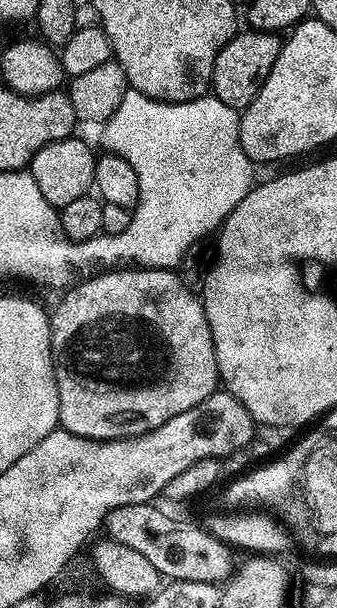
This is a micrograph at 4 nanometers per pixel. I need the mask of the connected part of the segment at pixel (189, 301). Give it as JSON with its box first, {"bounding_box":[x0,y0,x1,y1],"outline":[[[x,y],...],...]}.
{"bounding_box":[50,267,220,441],"outline":[[[120,267],[115,271],[100,271],[97,277],[89,276],[87,279],[81,280],[79,283],[71,286],[67,290],[68,293],[56,305],[56,310],[51,310],[50,320],[52,322],[52,366],[54,367],[54,375],[58,383],[58,399],[60,400],[60,423],[59,428],[70,431],[79,437],[90,437],[95,441],[107,441],[117,437],[137,437],[143,433],[154,431],[158,427],[162,427],[162,423],[166,423],[166,419],[174,419],[174,415],[182,415],[182,411],[190,411],[190,407],[194,407],[198,403],[202,403],[202,399],[206,399],[212,393],[217,392],[218,382],[220,381],[220,372],[218,371],[218,363],[216,362],[216,352],[214,351],[214,339],[210,331],[210,323],[206,319],[206,311],[204,310],[204,302],[193,290],[184,284],[183,280],[171,269],[145,269],[143,267]]]}

